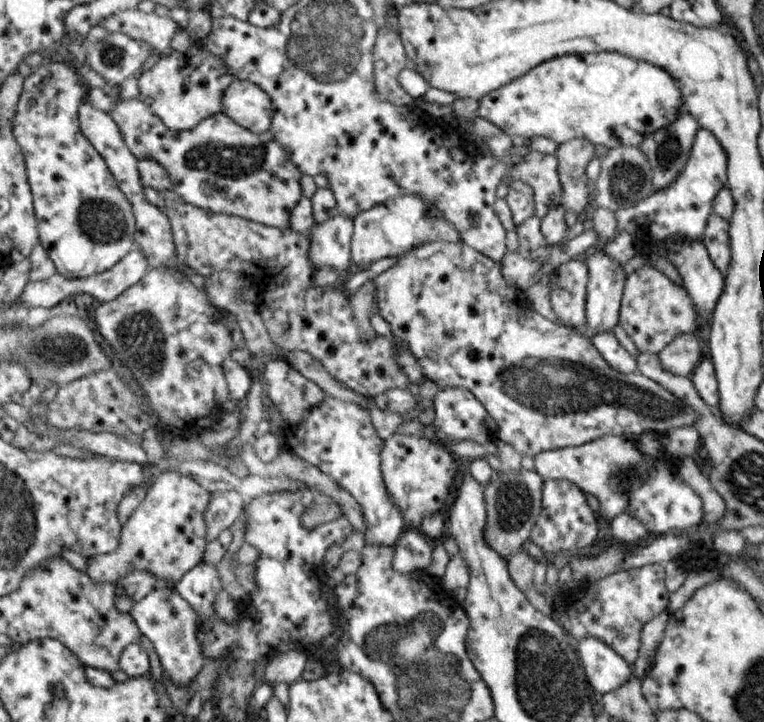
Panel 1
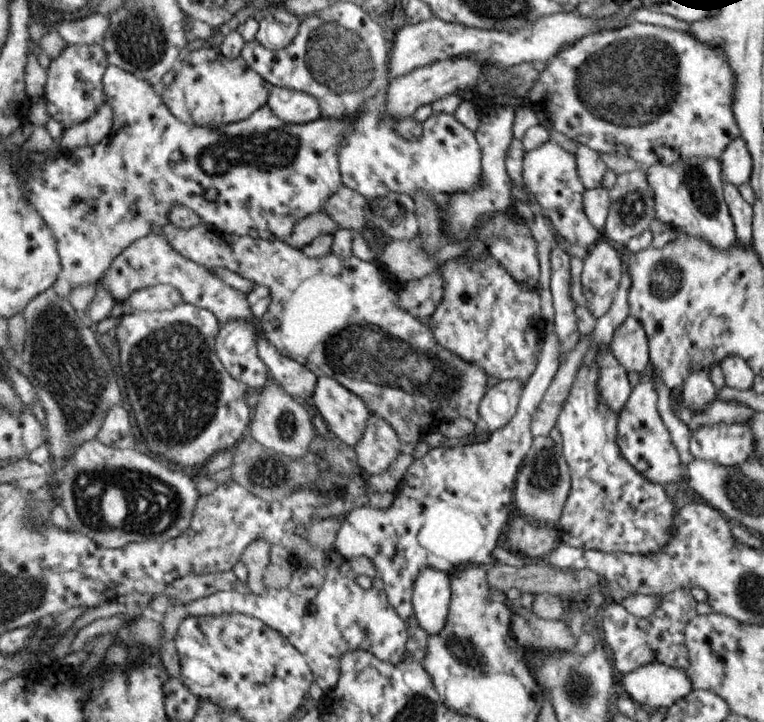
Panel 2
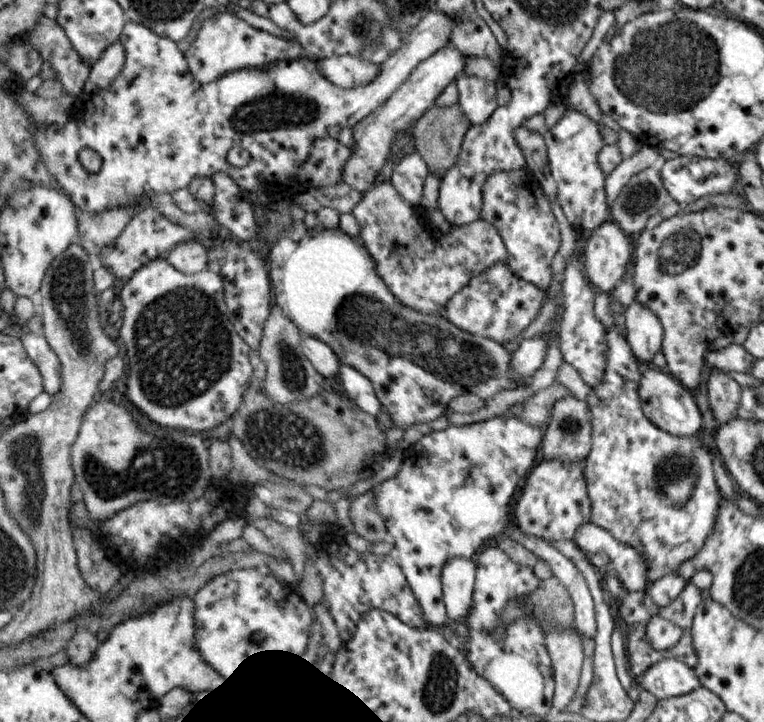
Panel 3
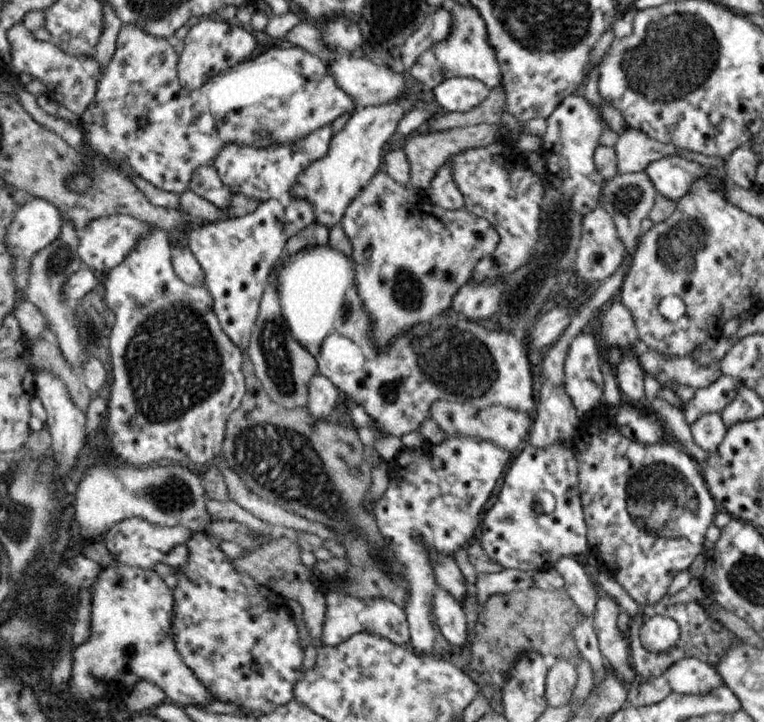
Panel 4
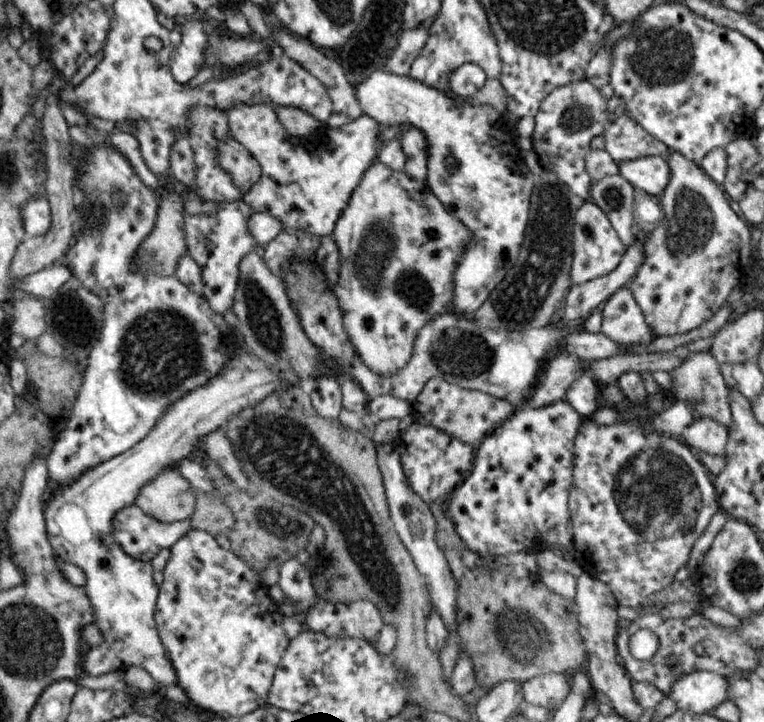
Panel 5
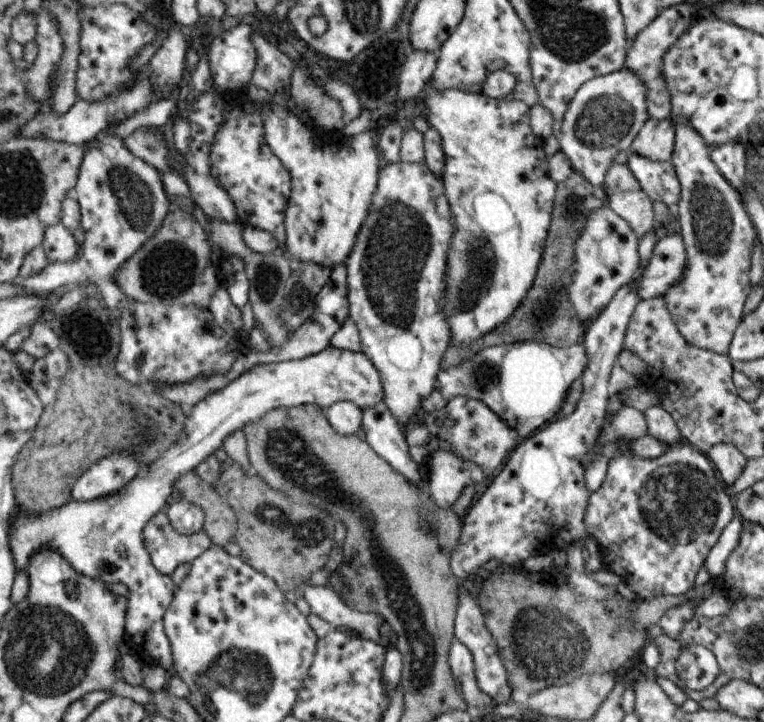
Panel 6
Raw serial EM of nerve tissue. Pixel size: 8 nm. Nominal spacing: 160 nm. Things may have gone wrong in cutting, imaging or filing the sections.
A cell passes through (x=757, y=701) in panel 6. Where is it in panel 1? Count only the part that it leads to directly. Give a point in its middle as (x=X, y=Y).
(x=607, y=671)

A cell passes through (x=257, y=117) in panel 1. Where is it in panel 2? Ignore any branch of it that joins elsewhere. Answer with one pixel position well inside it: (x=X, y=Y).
(x=293, y=106)

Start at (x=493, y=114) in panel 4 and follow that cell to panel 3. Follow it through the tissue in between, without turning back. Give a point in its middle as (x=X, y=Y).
(x=438, y=135)

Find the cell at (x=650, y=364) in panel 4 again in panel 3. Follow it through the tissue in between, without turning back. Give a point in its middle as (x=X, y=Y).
(x=733, y=358)

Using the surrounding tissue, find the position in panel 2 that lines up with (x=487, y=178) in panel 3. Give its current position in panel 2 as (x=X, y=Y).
(x=475, y=198)

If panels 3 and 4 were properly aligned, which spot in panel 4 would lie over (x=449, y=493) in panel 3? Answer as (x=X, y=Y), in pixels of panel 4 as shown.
(x=426, y=506)

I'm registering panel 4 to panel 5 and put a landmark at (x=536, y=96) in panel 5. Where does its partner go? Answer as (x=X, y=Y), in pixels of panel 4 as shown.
(x=552, y=101)

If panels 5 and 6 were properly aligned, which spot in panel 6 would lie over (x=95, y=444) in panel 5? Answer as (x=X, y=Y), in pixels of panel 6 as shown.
(x=116, y=457)

